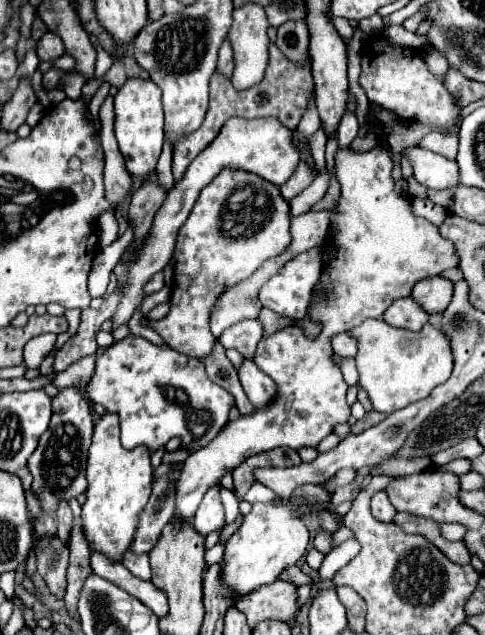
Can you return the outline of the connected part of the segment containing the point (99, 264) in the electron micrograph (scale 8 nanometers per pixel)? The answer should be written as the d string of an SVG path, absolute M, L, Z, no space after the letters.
M128 225L126 233L120 235L112 245L98 249L98 255L94 259L90 279L88 279L88 289L90 289L92 297L102 297L106 293L112 269L132 239L134 239L134 229L132 229L132 225Z

